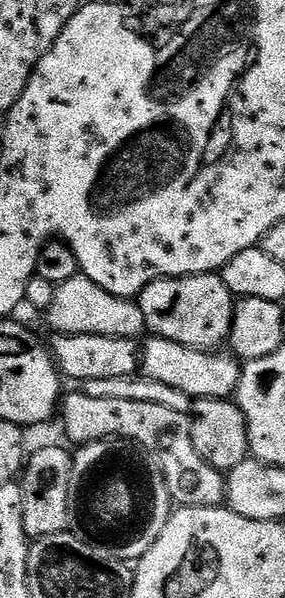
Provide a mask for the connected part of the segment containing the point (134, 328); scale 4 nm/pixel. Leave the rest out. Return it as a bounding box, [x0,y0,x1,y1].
[45,273,147,339]

